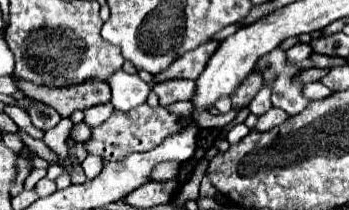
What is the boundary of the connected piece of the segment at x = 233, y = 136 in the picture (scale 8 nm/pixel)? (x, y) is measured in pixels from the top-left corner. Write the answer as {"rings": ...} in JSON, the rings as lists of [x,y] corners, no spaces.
{"rings":[[[240,122],[240,124],[236,124],[236,126],[228,132],[226,138],[228,138],[230,144],[234,144],[234,142],[240,142],[240,140],[244,138],[244,134],[248,134],[248,132],[250,132],[250,128],[248,128],[244,122]]]}

